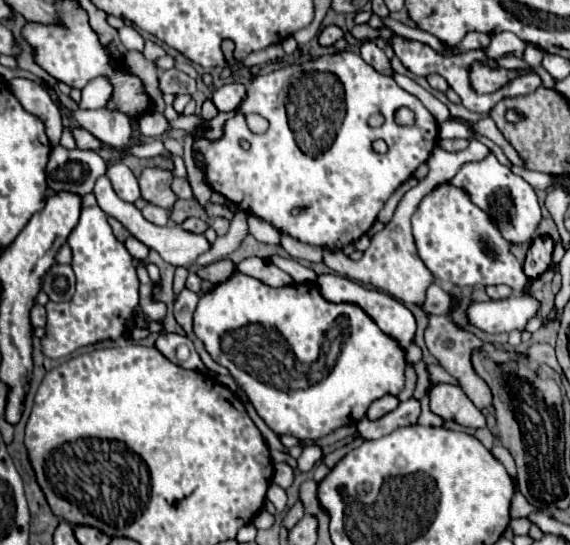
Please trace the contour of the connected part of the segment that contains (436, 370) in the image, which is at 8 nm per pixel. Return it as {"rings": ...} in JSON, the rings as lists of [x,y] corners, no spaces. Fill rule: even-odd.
{"rings":[[[427,365],[427,370],[429,371],[429,389],[439,383],[451,383],[451,385],[457,383],[457,385],[459,385],[459,381],[457,381],[453,375],[449,375],[440,365]]]}

